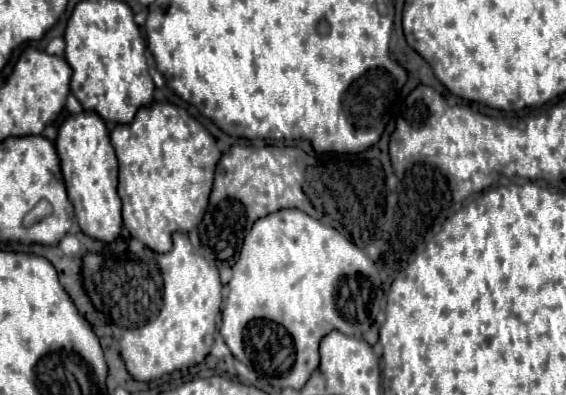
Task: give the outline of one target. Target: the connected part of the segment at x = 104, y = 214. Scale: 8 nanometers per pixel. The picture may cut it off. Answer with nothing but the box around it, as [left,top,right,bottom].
[56,111,122,243]

